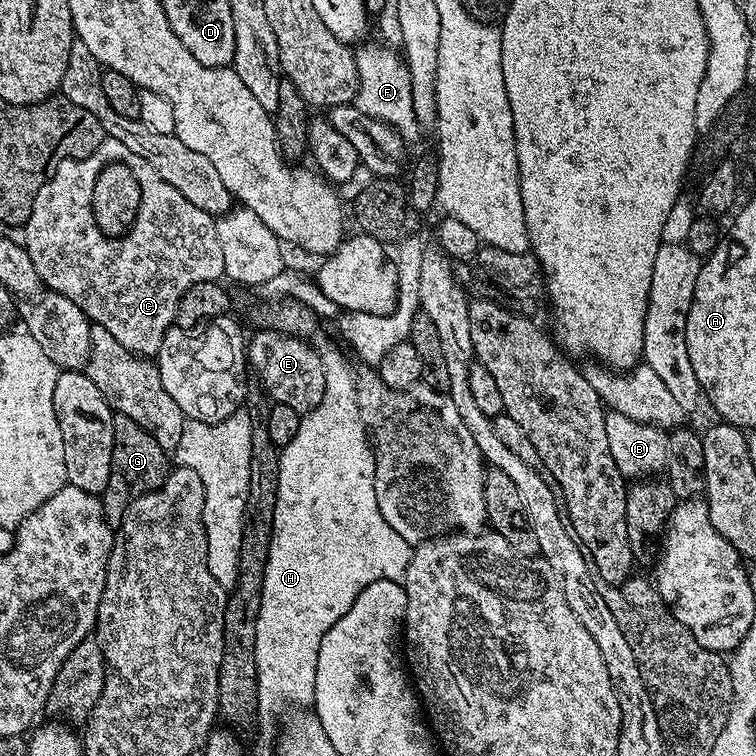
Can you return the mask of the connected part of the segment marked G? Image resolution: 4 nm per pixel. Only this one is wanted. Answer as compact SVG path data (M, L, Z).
M116 414L112 417L112 425L114 454L110 462L110 482L106 482L106 490L100 496L100 505L106 522L119 526L126 510L130 510L135 500L142 498L142 494L150 494L162 486L170 471L170 456L162 450L162 446L158 446L156 439L146 429L134 422L134 418Z

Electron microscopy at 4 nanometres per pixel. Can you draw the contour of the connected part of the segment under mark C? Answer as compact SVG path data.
M111 138L102 141L98 150L94 150L94 154L81 160L67 160L54 169L42 190L38 190L38 198L34 198L30 218L27 224L23 225L23 230L26 234L26 242L23 245L30 254L30 262L34 262L34 270L38 270L41 285L47 291L70 298L70 302L74 302L74 306L82 309L95 327L110 330L110 334L114 334L114 338L118 338L118 342L122 342L126 350L145 358L155 357L160 351L164 333L175 325L178 302L182 294L186 294L186 290L190 290L190 286L198 282L219 281L224 276L222 246L218 246L218 230L214 217L206 210L198 210L194 202L186 202L186 198L182 198L182 194L174 190L174 186L170 186L170 182L166 182L162 174L158 174L158 170L150 166L150 162L146 162L146 158L138 158L134 150L122 146L122 142Z

